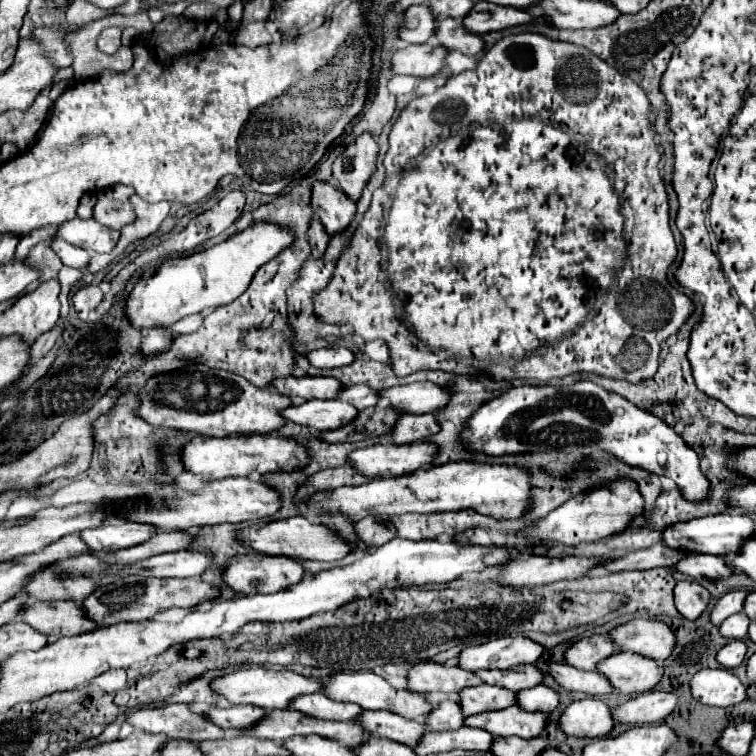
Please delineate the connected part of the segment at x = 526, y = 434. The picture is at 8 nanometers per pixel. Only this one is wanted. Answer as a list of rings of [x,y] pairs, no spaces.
[[[581,380],[569,386],[519,386],[483,404],[469,420],[471,436],[465,438],[469,450],[489,456],[503,454],[577,454],[597,456],[601,450],[617,456],[625,464],[641,466],[653,474],[675,480],[681,496],[689,502],[709,500],[709,480],[699,470],[699,456],[661,418],[633,406],[619,394]]]

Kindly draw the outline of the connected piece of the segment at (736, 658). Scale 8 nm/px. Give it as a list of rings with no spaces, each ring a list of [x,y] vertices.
[[[733,640],[719,650],[717,660],[723,668],[735,668],[745,660],[745,656],[747,656],[747,644],[741,640]]]

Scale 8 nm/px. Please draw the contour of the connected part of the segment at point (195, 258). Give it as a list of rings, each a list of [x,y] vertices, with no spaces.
[[[255,222],[207,250],[183,258],[167,258],[151,276],[139,280],[129,294],[127,318],[137,328],[149,328],[157,324],[171,326],[189,314],[229,304],[249,288],[249,282],[259,266],[267,264],[289,246],[293,246],[293,230],[273,222]]]

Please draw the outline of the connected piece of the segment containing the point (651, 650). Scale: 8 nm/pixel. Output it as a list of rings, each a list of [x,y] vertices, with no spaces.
[[[637,618],[609,632],[619,650],[633,650],[653,660],[667,660],[675,650],[675,634],[665,622]]]

